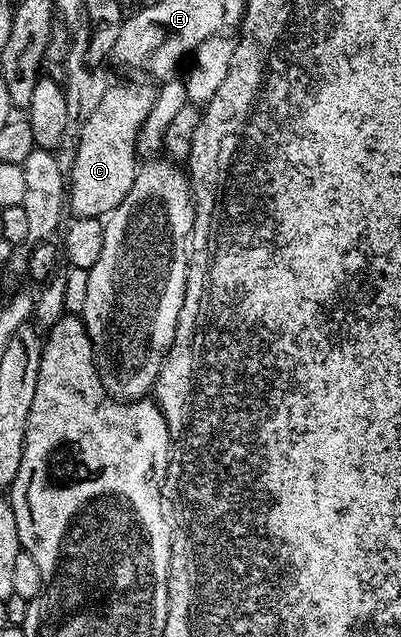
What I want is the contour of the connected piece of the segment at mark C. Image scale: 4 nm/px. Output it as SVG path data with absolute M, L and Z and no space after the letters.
M111 84L96 112L82 125L76 160L68 172L68 210L76 218L102 218L128 196L140 169L138 133L152 112L155 87Z

